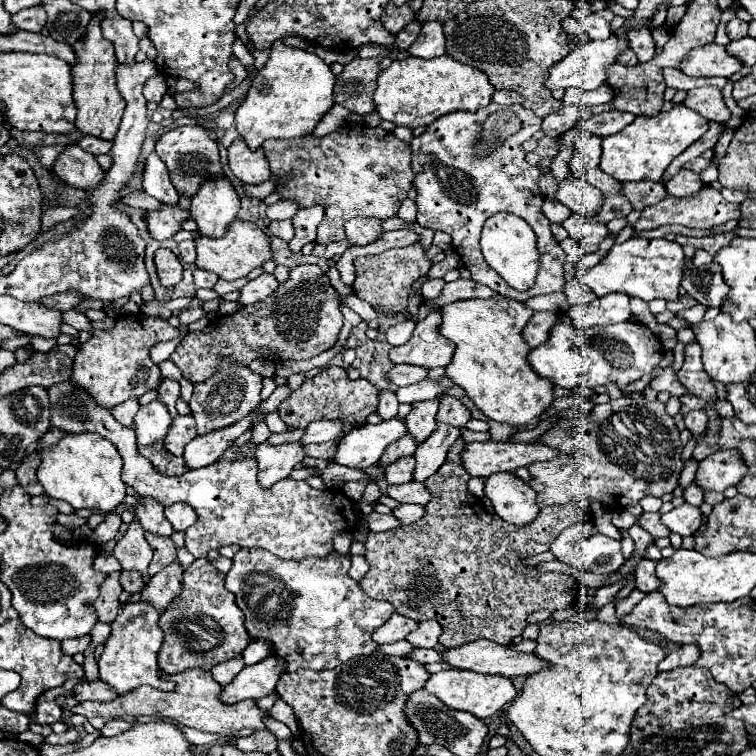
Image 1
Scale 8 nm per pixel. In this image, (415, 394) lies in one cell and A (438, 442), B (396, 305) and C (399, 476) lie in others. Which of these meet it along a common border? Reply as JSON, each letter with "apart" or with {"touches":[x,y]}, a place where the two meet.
{"A":"apart","B":"apart","C":"apart"}

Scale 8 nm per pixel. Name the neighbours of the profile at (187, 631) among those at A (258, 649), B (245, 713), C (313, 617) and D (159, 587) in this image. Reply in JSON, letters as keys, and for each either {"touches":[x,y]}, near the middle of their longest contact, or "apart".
{"A":{"touches":[246,646]},"B":{"touches":[188,670]},"C":{"touches":[237,605]},"D":{"touches":[178,594]}}

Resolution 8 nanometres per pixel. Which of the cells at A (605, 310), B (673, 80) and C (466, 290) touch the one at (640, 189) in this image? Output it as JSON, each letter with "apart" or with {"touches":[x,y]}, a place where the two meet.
{"A":"apart","B":"apart","C":"apart"}

